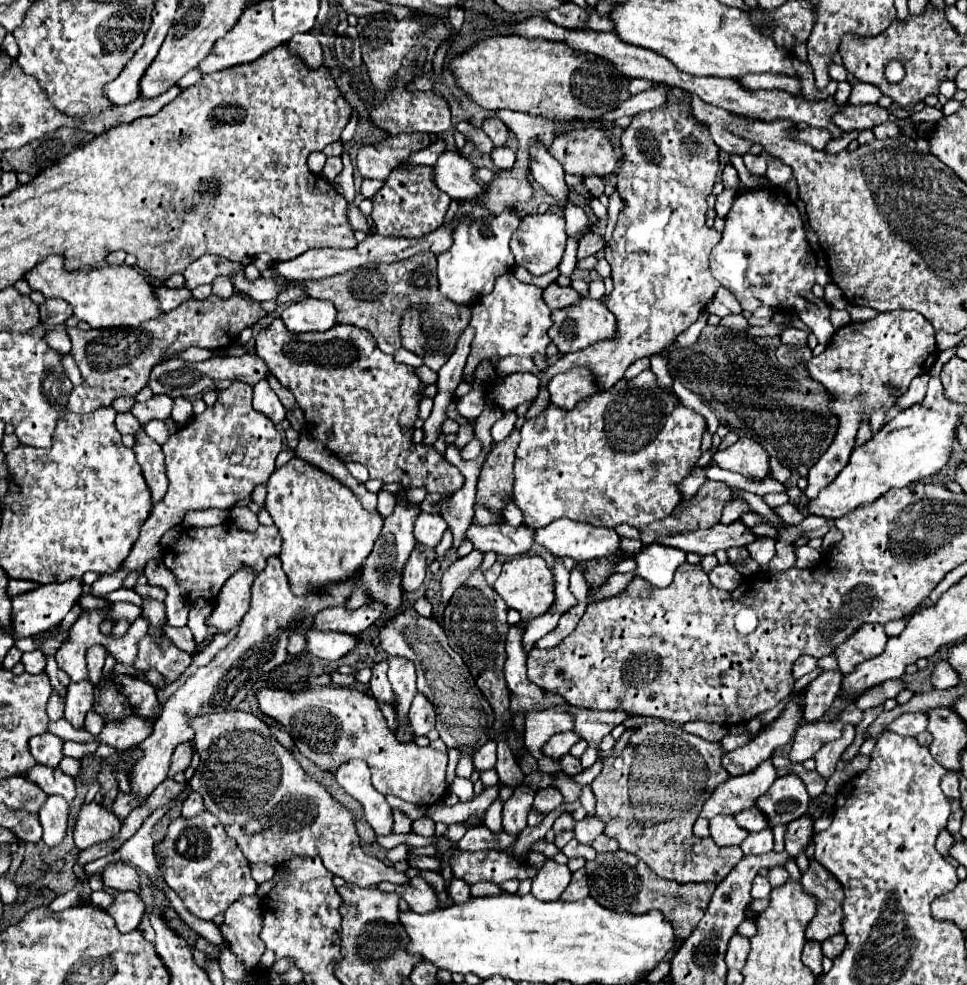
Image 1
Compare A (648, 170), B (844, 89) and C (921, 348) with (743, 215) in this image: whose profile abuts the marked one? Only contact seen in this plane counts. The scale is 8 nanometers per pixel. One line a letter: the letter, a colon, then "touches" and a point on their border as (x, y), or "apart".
A: touches (709, 262)
B: apart
C: touches (831, 339)

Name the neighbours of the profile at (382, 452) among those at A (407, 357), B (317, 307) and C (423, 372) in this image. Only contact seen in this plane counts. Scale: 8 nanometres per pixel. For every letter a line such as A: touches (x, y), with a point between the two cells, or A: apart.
A: touches (402, 363)
B: touches (304, 332)
C: touches (418, 377)

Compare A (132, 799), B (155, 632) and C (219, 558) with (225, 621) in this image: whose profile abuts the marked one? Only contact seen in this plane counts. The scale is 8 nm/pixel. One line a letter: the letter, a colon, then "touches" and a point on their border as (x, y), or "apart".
A: touches (250, 598)
B: apart
C: touches (232, 574)

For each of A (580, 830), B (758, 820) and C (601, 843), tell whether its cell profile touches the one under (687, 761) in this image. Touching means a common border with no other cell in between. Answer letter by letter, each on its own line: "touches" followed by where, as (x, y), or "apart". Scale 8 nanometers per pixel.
A: touches (602, 821)
B: apart
C: touches (612, 839)

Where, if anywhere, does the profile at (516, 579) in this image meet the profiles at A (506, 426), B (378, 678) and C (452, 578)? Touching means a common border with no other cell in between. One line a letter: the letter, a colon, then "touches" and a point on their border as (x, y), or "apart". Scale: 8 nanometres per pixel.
A: apart
B: apart
C: apart

